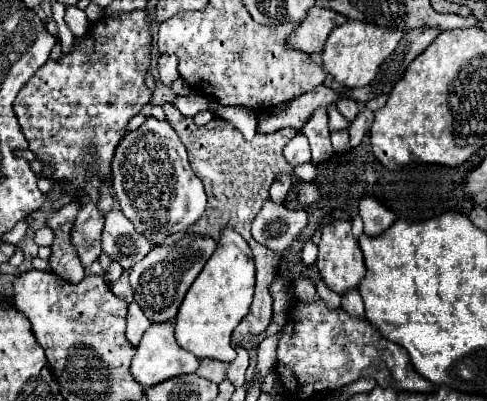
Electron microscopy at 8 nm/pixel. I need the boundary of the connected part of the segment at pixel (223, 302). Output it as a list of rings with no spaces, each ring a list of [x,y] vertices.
[[[223,229],[217,251],[193,281],[175,319],[175,339],[199,359],[211,357],[233,361],[237,351],[231,347],[231,333],[249,313],[255,287],[255,261],[247,241],[233,229]]]

